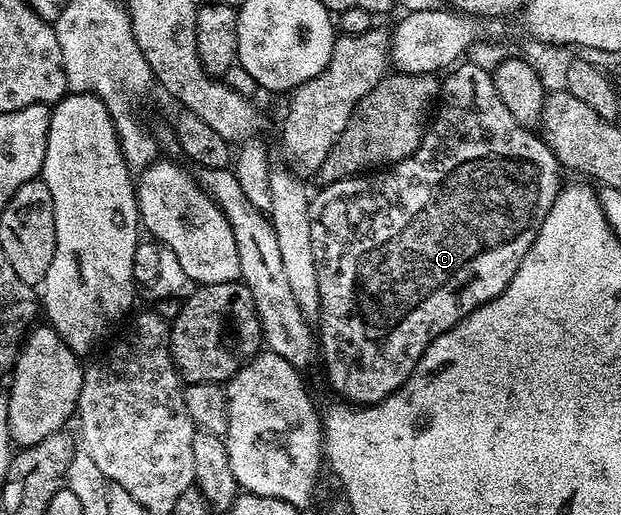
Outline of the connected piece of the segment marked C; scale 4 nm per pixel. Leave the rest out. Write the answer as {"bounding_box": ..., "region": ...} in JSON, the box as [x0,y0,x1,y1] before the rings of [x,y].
{"bounding_box":[309,62,563,406],"region":[[[461,62],[444,77],[439,93],[439,103],[435,115],[428,125],[425,137],[421,139],[421,147],[406,160],[374,171],[372,174],[358,174],[340,180],[334,184],[318,187],[312,193],[309,202],[311,218],[311,242],[315,250],[315,274],[319,274],[319,302],[321,315],[319,325],[319,352],[325,355],[325,372],[329,375],[329,384],[338,392],[342,401],[354,406],[368,406],[385,400],[395,390],[407,382],[407,378],[415,370],[419,358],[427,350],[427,346],[439,334],[454,328],[465,313],[474,312],[479,306],[491,302],[515,278],[527,250],[535,242],[557,193],[563,187],[562,169],[559,167],[555,154],[546,146],[536,131],[524,128],[515,122],[511,110],[503,106],[503,98],[495,90],[495,82],[490,69],[480,68],[468,62]]]}

